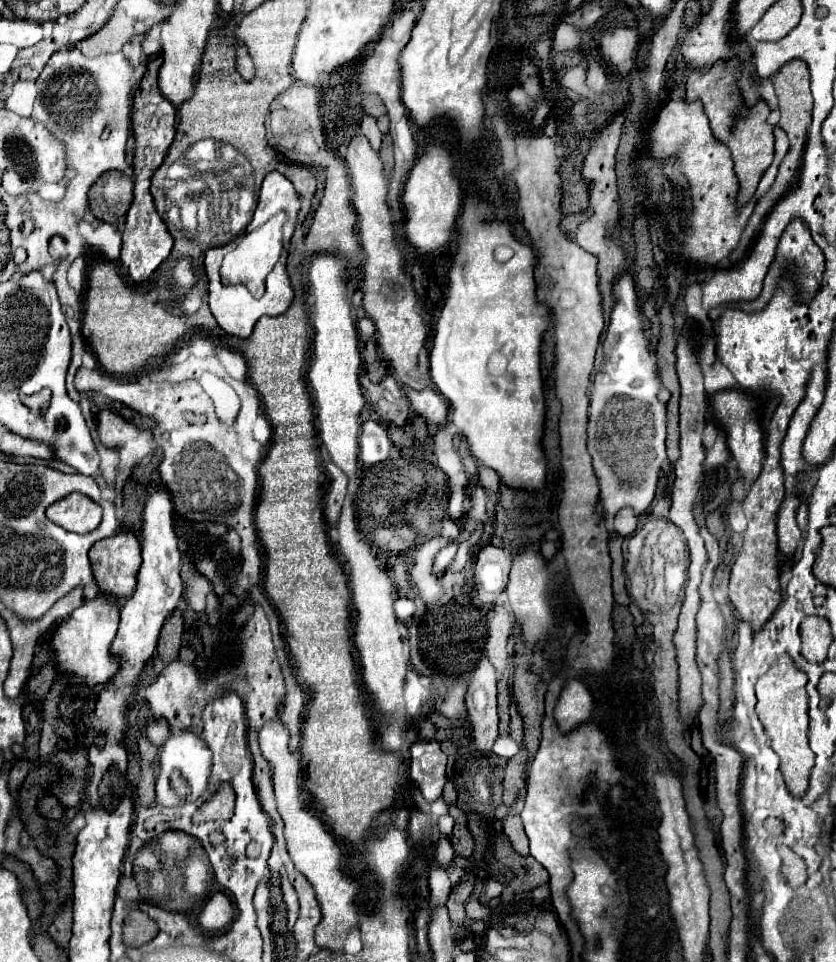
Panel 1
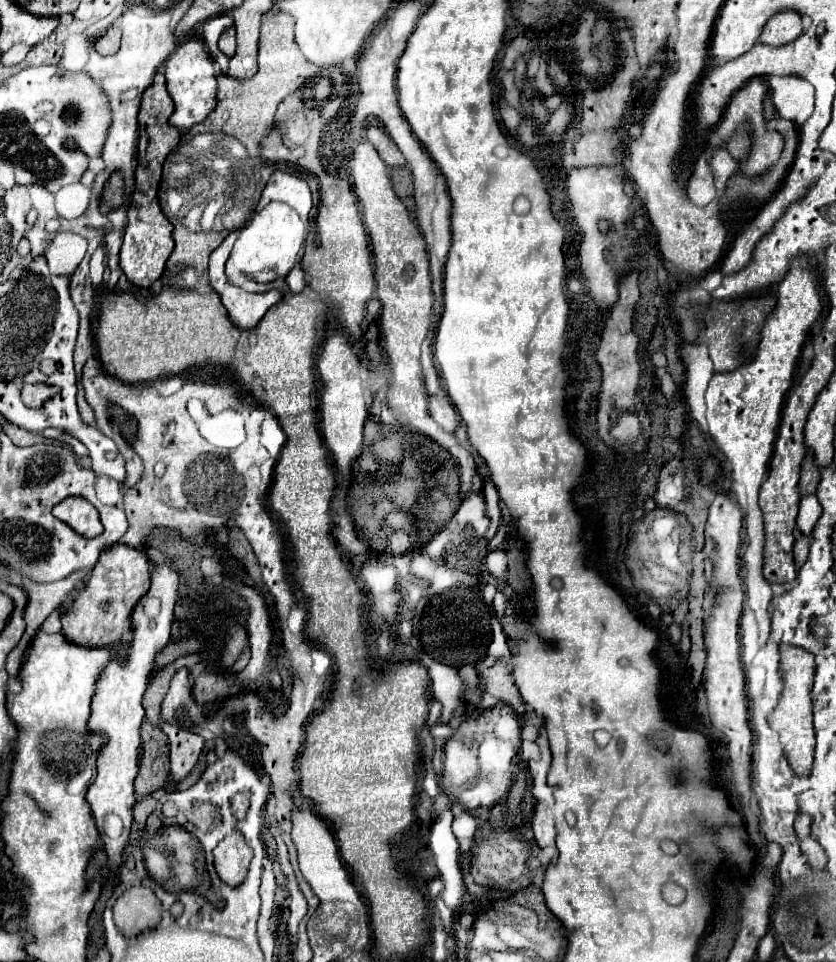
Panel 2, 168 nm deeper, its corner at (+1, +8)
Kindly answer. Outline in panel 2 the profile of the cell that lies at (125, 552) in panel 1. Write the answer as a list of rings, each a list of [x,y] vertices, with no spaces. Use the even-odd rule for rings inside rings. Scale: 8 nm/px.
[[[118,543],[102,551],[96,567],[90,573],[86,587],[72,601],[66,615],[62,615],[62,635],[66,637],[66,641],[80,647],[110,647],[112,653],[122,653],[120,645],[122,643],[126,645],[126,641],[130,641],[130,613],[134,613],[134,605],[138,605],[138,601],[146,595],[146,589],[150,589],[150,565],[142,549],[134,549]],[[102,603],[106,603],[108,609],[102,609]]]

